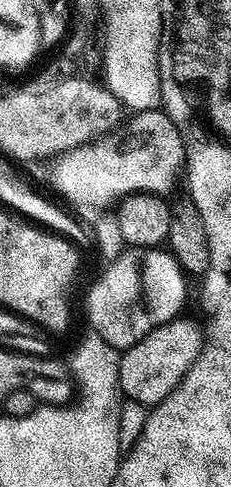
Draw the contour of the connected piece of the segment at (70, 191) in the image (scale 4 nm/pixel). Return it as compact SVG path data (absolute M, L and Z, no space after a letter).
M162 108L139 110L133 118L130 134L119 142L98 140L85 148L63 153L54 162L54 186L72 205L114 204L130 194L169 195L186 164L186 143L182 134Z

